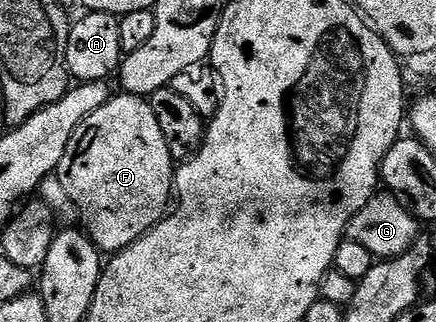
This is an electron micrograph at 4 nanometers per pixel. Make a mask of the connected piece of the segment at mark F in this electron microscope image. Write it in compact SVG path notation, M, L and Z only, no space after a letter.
M128 94L120 95L114 95L103 106L99 106L99 110L95 110L95 114L91 114L77 127L55 173L63 182L63 190L67 190L69 201L72 202L76 215L81 215L82 222L80 221L80 223L83 225L84 231L105 254L121 252L127 246L134 244L141 236L147 235L160 220L165 219L175 196L175 161L171 150L167 150L167 138L163 138L163 130L159 130L159 121L155 119L155 110L151 110L148 99Z

